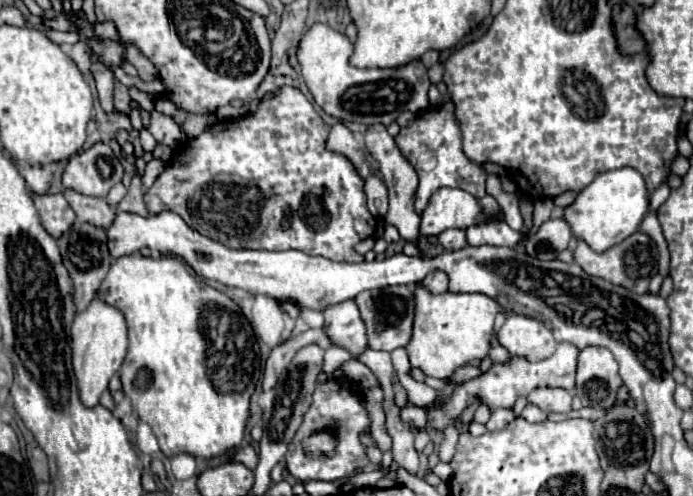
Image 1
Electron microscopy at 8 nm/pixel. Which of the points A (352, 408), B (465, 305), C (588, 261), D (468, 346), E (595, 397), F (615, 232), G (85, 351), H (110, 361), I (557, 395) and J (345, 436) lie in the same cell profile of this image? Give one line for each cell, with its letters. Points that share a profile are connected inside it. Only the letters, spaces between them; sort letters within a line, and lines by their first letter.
A J
B D
C
E
F
G H
I

